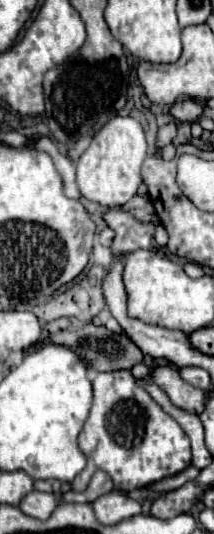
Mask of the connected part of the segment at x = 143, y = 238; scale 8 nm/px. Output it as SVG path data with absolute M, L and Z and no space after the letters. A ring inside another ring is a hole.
M109 208L103 214L103 220L115 230L115 240L111 246L113 252L127 254L139 248L151 248L157 230L155 222L141 222L121 208Z

